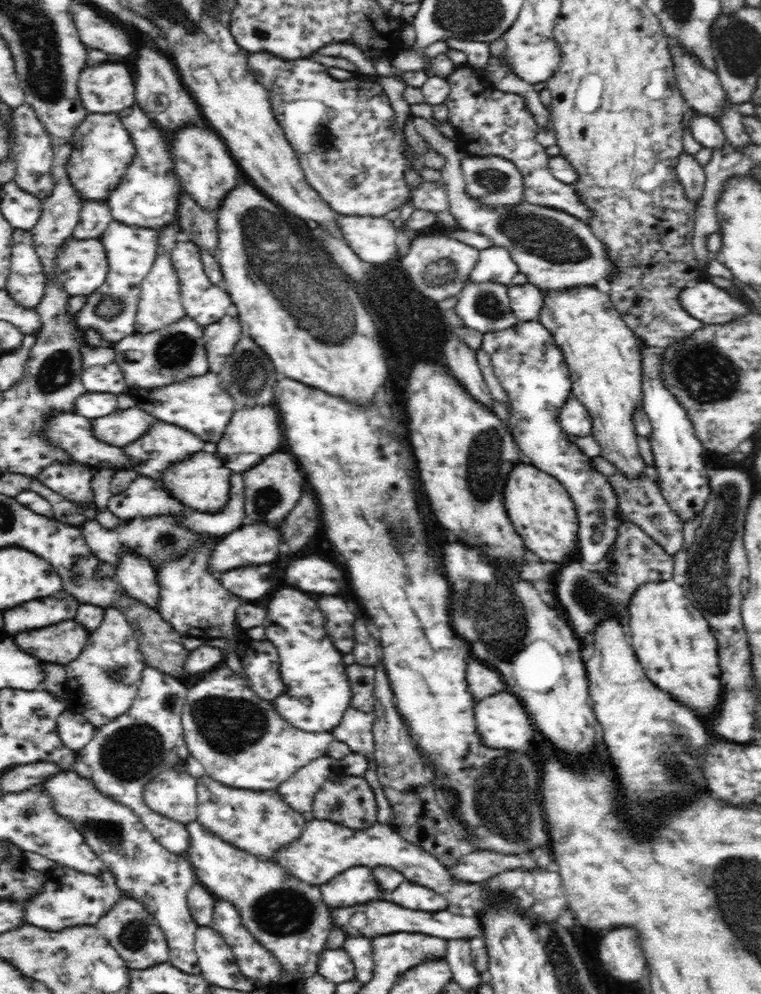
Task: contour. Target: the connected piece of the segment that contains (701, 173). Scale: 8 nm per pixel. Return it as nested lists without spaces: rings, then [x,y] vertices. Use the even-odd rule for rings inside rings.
[[[684,151],[677,162],[676,173],[678,180],[684,187],[686,198],[695,203],[702,198],[702,190],[707,177],[705,168],[700,166],[694,156],[687,155]]]

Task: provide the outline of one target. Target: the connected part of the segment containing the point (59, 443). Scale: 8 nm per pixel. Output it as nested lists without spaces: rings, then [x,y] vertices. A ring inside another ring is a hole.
[[[60,411],[58,415],[52,415],[51,419],[48,419],[45,424],[43,434],[51,444],[67,452],[77,463],[84,463],[94,468],[107,465],[116,468],[116,470],[134,467],[132,460],[125,454],[123,447],[110,446],[110,444],[98,440],[93,436],[91,419],[84,418],[76,412]]]

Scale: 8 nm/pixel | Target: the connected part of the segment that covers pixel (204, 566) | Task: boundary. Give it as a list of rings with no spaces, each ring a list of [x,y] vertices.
[[[198,544],[187,555],[164,562],[157,570],[160,600],[156,609],[182,635],[201,639],[226,637],[238,642],[246,630],[236,622],[236,609],[246,600],[222,587],[219,578],[208,571],[211,550],[210,544]]]

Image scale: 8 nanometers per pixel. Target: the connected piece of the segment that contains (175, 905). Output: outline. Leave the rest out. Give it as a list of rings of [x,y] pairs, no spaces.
[[[73,770],[60,771],[47,778],[38,790],[51,796],[55,811],[83,833],[88,846],[99,856],[115,878],[125,897],[139,900],[156,919],[169,948],[168,962],[186,974],[201,974],[195,951],[195,934],[199,924],[192,918],[187,894],[197,880],[186,854],[166,850],[140,822],[132,809],[104,796],[91,780]]]

